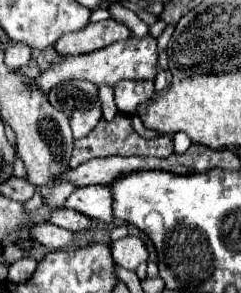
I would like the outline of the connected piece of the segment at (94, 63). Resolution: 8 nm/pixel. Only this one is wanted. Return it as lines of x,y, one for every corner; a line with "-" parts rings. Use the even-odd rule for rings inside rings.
128,37
126,41
112,43
100,51
92,51
78,57
64,57
60,63
54,63
50,69
46,69
38,79
38,87
42,87
46,93
58,83
58,81
70,81
70,79
86,79
94,85
116,85
120,79
154,79
154,69
158,61
158,41
154,37

